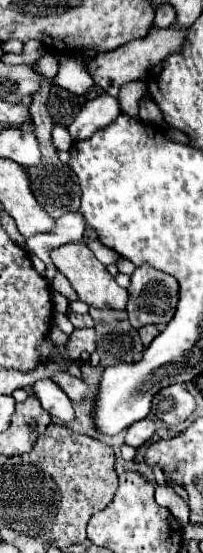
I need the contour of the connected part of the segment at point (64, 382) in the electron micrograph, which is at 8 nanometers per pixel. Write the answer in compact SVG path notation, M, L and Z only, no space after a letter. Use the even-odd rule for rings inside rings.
M56 372L54 376L52 376L52 380L66 392L66 396L70 398L70 400L74 400L74 402L80 402L82 398L84 398L84 394L86 394L86 384L80 380L80 378L74 378L74 376L70 376L68 372Z

